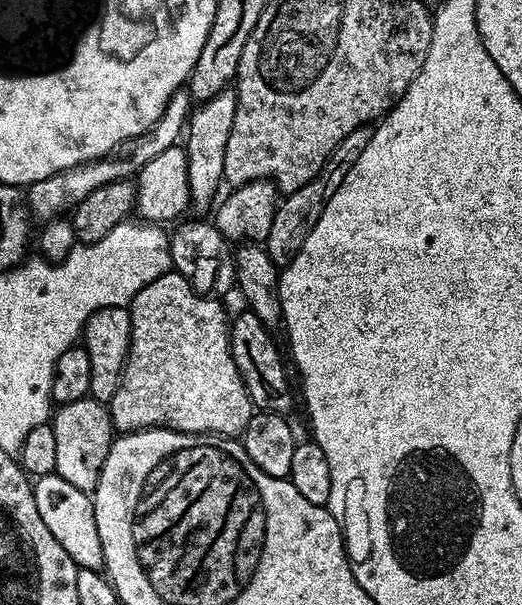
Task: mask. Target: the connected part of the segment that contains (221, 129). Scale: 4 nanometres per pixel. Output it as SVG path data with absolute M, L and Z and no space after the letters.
M227 88L208 101L195 105L188 119L184 131L184 149L188 160L190 201L194 210L209 211L219 197L218 185L223 185L224 182L224 148L228 148L228 136L232 133L232 120L236 120L237 103L237 93Z

